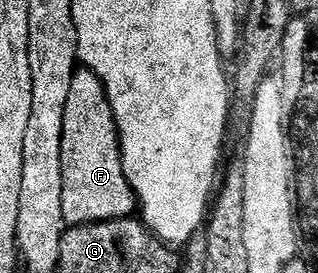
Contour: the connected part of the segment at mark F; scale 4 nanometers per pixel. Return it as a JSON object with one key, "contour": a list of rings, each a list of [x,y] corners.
{"contour":[[[78,69],[71,81],[67,96],[67,110],[63,113],[63,217],[69,227],[85,223],[106,223],[112,219],[130,218],[138,210],[137,195],[125,176],[121,160],[121,138],[117,132],[115,113],[109,104],[104,85],[94,71]]]}

